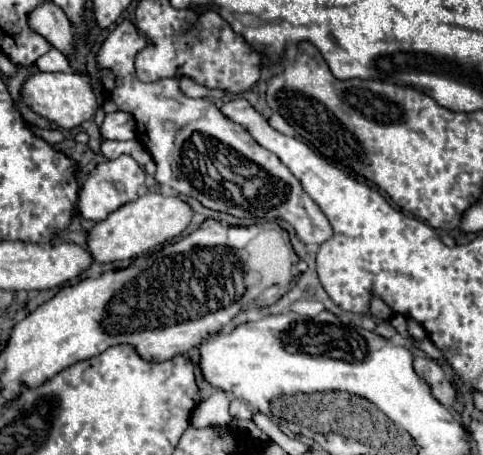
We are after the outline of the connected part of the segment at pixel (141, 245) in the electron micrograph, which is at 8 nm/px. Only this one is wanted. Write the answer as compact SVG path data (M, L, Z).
M145 193L137 201L125 203L117 211L113 211L107 219L93 225L87 233L87 249L97 263L113 263L123 259L133 259L155 245L161 245L177 235L189 225L191 221L191 207L181 201L179 197L167 197L161 193Z

